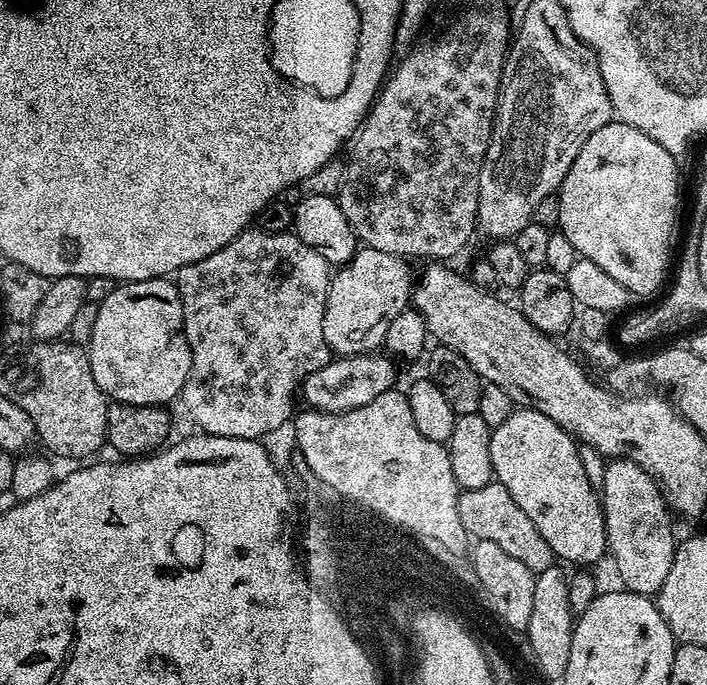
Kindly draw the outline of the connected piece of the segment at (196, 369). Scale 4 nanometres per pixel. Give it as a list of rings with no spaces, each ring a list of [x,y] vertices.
[[[245,230],[234,242],[222,246],[214,254],[202,258],[198,262],[190,262],[190,266],[182,266],[174,274],[174,283],[180,301],[182,302],[182,314],[184,315],[184,333],[190,346],[192,361],[190,362],[190,374],[184,383],[178,397],[179,403],[184,403],[184,412],[197,424],[201,433],[212,438],[227,438],[230,440],[258,440],[266,435],[277,433],[285,427],[284,423],[291,421],[294,416],[292,399],[297,399],[298,389],[304,380],[314,370],[326,366],[330,359],[328,344],[322,334],[322,318],[326,314],[326,294],[330,279],[330,265],[318,250],[306,246],[306,242],[299,240],[291,231],[282,234],[270,234],[259,230]]]

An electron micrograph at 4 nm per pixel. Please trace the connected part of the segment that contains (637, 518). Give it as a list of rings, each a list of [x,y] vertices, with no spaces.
[[[613,457],[605,464],[600,497],[610,560],[612,556],[616,572],[624,583],[621,585],[627,591],[655,597],[662,582],[666,582],[670,562],[674,562],[676,537],[670,524],[670,510],[655,480],[637,463],[628,457]]]

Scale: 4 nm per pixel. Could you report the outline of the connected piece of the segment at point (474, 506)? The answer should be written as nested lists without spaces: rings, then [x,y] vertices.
[[[493,482],[481,486],[478,490],[461,491],[458,518],[462,522],[462,526],[466,526],[469,537],[473,541],[495,542],[499,548],[506,550],[506,554],[518,558],[518,562],[522,562],[522,566],[526,566],[526,570],[538,574],[542,570],[553,567],[554,557],[550,546],[546,546],[546,538],[542,538],[542,534],[538,534],[534,522],[530,522],[530,518],[526,518],[522,506],[518,506],[518,502],[514,502],[514,498],[510,498],[510,490],[506,490],[506,486]]]

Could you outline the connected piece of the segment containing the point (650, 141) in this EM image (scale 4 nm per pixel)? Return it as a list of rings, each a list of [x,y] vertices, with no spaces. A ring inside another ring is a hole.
[[[613,122],[586,138],[558,189],[558,230],[570,238],[577,257],[602,266],[633,297],[652,296],[661,287],[660,292],[666,284],[664,275],[670,272],[668,259],[674,256],[672,235],[680,212],[680,172],[676,160],[650,134]]]

